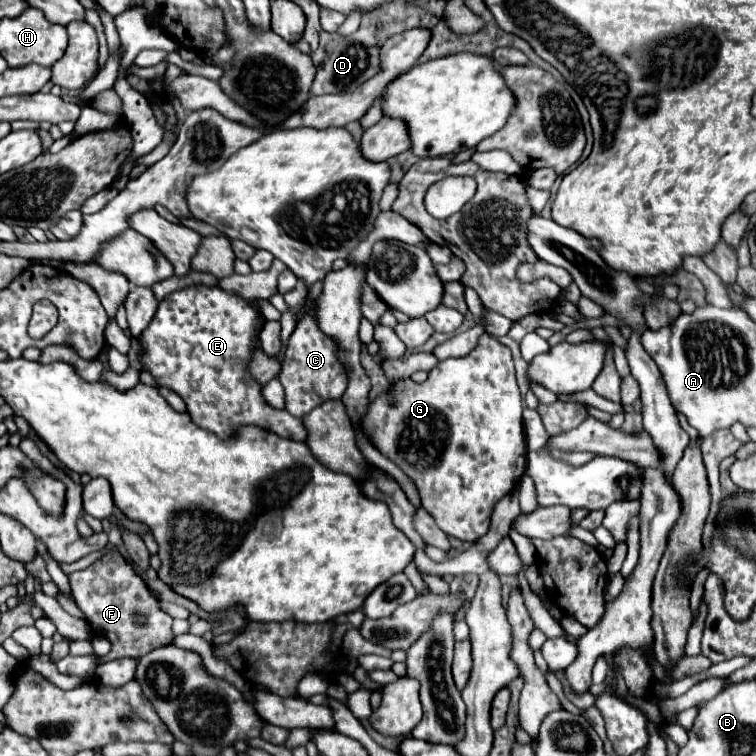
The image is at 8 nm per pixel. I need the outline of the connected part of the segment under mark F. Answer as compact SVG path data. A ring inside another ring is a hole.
M112 551L98 559L94 565L90 565L84 571L76 571L68 575L70 585L72 585L72 595L76 599L78 609L88 617L92 629L98 635L108 637L112 643L112 651L106 655L106 658L100 658L100 665L110 659L120 659L120 657L132 657L138 659L152 649L170 645L174 641L174 631L172 631L172 617L164 611L160 611L156 599L150 595L146 583L142 577L132 569L128 561L124 561L120 553ZM134 613L148 613L150 621L144 627L134 625L132 615Z

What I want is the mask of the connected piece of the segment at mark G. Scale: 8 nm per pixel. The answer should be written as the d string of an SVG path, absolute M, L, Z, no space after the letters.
M484 333L472 353L440 361L424 383L414 383L412 379L396 381L390 389L370 401L366 431L370 431L370 443L414 481L422 507L430 511L436 525L446 535L474 543L488 531L494 505L518 487L518 481L526 471L522 397L510 349Z

